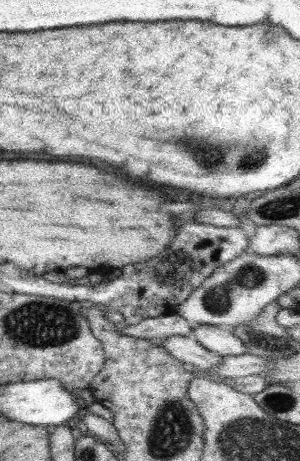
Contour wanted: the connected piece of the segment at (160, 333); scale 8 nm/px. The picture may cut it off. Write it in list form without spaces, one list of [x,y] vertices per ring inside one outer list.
[[[179,314],[160,315],[147,318],[137,324],[127,324],[125,321],[114,324],[117,331],[134,338],[150,341],[160,341],[169,335],[190,336],[191,326]]]

